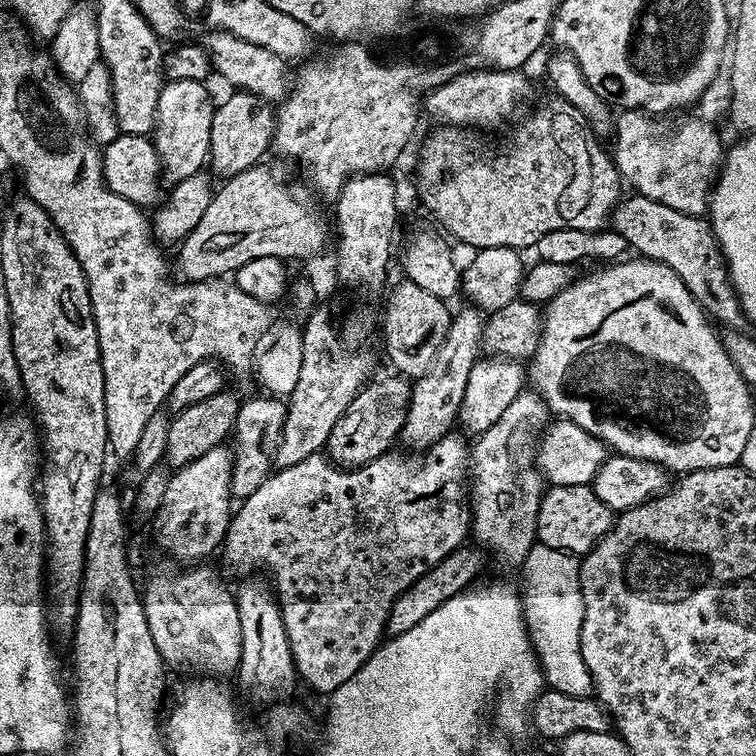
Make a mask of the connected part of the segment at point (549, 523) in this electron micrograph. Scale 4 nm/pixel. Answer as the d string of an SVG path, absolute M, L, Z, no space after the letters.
M589 485L549 487L538 506L538 526L536 538L539 543L554 550L571 552L582 558L596 543L612 529L614 514L600 501L598 494Z

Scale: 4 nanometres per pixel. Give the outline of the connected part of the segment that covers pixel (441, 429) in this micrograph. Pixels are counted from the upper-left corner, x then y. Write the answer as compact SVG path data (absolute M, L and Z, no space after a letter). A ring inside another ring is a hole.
M467 307L453 315L446 338L438 348L438 354L434 356L434 362L428 367L426 374L415 377L408 413L398 437L399 443L405 444L405 449L427 450L449 433L451 428L448 427L451 424L457 423L462 394L466 394L466 378L470 378L470 370L482 352L486 319L485 313L479 308Z

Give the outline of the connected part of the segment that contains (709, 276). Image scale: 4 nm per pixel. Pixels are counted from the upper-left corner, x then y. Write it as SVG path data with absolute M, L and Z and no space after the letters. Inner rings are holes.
M632 194L629 200L627 197L617 204L610 217L610 228L628 240L628 247L633 253L645 260L657 260L670 266L670 270L674 270L674 274L682 278L692 297L713 321L721 320L730 330L745 327L740 300L736 297L732 279L728 276L728 265L716 245L712 225L704 216L682 214L678 210L670 210L670 206L662 206L662 202Z

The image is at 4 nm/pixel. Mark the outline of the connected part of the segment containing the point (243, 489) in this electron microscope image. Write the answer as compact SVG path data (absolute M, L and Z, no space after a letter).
M262 395L250 400L245 399L236 415L232 438L231 492L235 499L243 500L254 494L271 473L278 442L281 441L282 426L285 425L287 403L274 396Z

